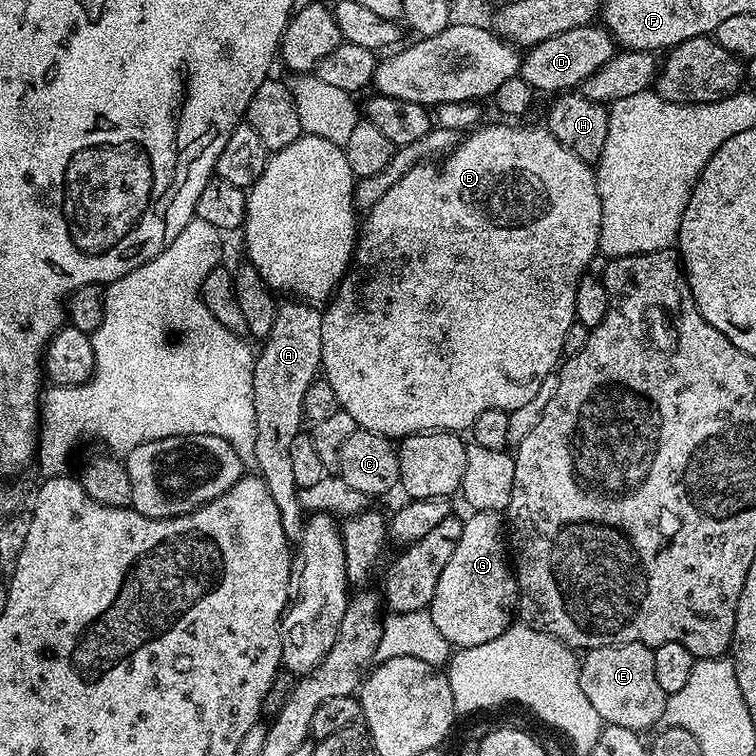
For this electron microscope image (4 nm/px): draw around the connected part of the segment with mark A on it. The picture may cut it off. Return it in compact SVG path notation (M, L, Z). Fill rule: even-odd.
M300 298L289 299L289 304L281 303L276 310L274 327L262 342L264 348L254 356L252 373L254 374L254 467L255 471L266 482L266 490L270 490L270 498L274 498L274 506L278 506L278 515L282 518L282 530L290 542L299 541L306 512L299 505L298 492L294 482L294 474L290 463L290 442L301 435L300 424L305 423L304 403L306 390L322 372L322 318L323 311L315 303L305 302Z

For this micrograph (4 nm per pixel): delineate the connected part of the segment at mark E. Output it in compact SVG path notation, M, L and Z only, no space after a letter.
M630 642L587 649L580 660L580 685L582 694L586 694L590 706L598 710L605 725L622 726L644 734L647 728L655 729L655 724L659 725L664 719L668 696L662 686L658 686L658 677L654 674L654 651L646 644Z

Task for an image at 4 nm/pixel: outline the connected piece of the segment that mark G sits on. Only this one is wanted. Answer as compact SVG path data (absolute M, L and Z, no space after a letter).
M473 511L462 526L462 538L458 538L458 546L454 546L454 554L450 554L450 562L442 569L442 578L438 578L438 590L434 590L434 598L430 605L430 613L438 631L452 646L457 649L470 646L482 646L482 642L490 642L490 638L498 638L514 623L514 613L518 608L516 577L510 563L510 552L506 547L506 520L498 512Z

